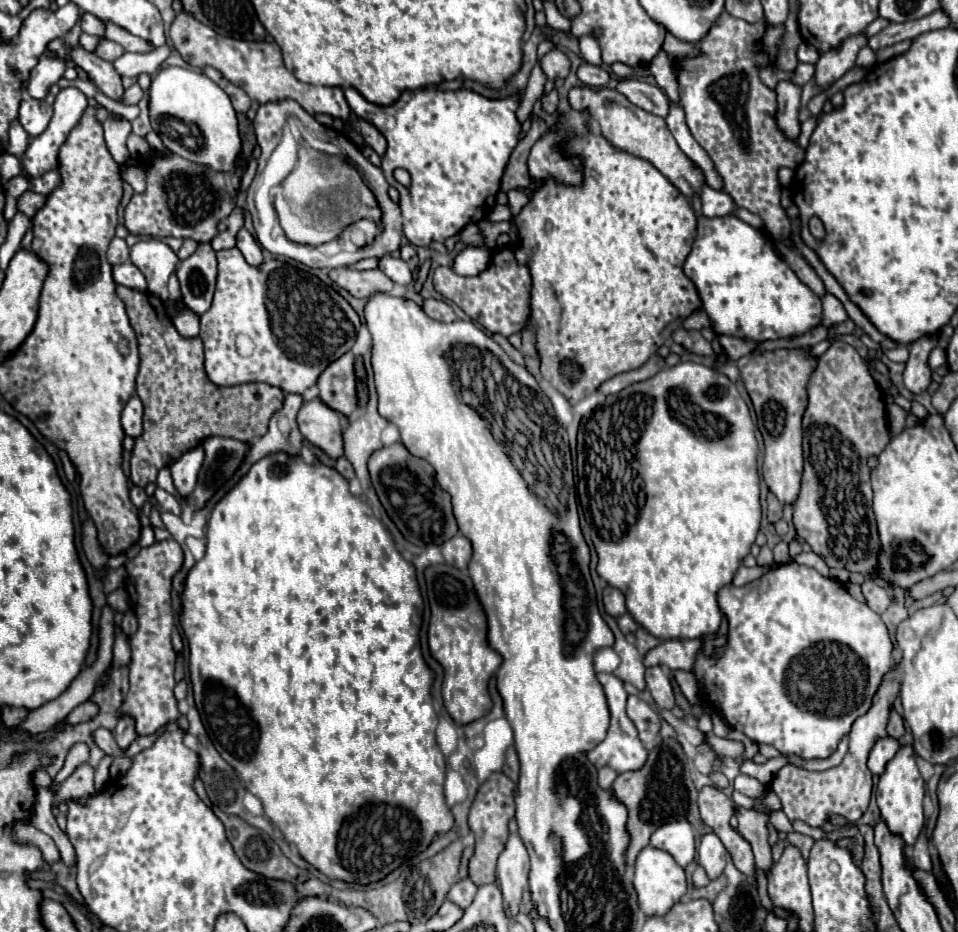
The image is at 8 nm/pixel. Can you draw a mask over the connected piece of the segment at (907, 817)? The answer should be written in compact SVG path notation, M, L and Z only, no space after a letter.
M902 746L898 754L888 762L886 772L878 780L876 788L876 804L880 808L880 818L886 822L888 830L904 840L906 850L910 850L924 826L924 780L918 772L916 760L914 760L914 750L912 746Z

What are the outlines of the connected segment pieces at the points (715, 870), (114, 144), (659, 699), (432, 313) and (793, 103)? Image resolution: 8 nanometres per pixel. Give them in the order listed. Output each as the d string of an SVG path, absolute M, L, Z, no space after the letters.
M706 834L706 836L700 838L698 858L700 858L700 864L706 870L710 880L716 880L724 872L726 848L716 834Z
M108 116L104 126L104 142L108 152L112 154L114 162L124 164L128 160L128 148L126 148L126 138L132 132L130 122L126 118L112 118Z
M660 666L648 668L646 670L646 686L654 698L654 702L658 704L658 708L666 708L670 710L674 706L674 694L672 694L672 686L668 680L668 672Z
M426 300L422 308L434 320L442 320L442 322L454 322L456 320L456 314L454 314L452 306L442 302L442 300Z
M788 80L780 82L776 86L776 96L778 96L778 110L776 110L776 124L778 130L792 142L800 136L800 120L798 120L798 110L800 110L800 88Z

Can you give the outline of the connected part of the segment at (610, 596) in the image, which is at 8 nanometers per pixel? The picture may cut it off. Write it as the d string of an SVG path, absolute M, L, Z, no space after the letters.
M606 586L602 592L602 602L604 602L604 610L606 614L618 618L626 612L626 604L624 604L624 594L612 586Z

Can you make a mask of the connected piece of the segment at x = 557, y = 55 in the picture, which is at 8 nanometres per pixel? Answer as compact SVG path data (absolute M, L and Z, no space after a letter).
M558 48L550 50L550 52L542 58L540 64L542 64L542 70L546 72L546 76L548 76L550 80L566 78L566 76L570 74L570 60L568 60L568 56L566 56L562 50L558 50Z

